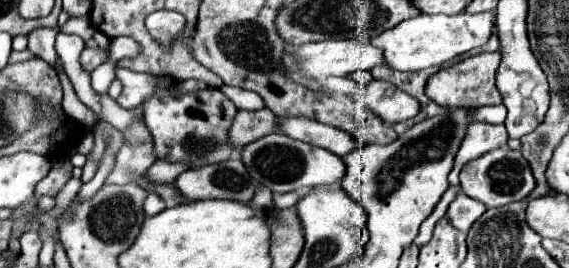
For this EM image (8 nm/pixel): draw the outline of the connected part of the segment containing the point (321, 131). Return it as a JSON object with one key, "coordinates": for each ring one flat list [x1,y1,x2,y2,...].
{"coordinates":[[278,117,278,129,292,139,322,147,322,149,326,149,338,157,344,157,344,155,348,155,348,151,354,151,360,147,352,135,338,131,336,127,318,123,316,119]]}

